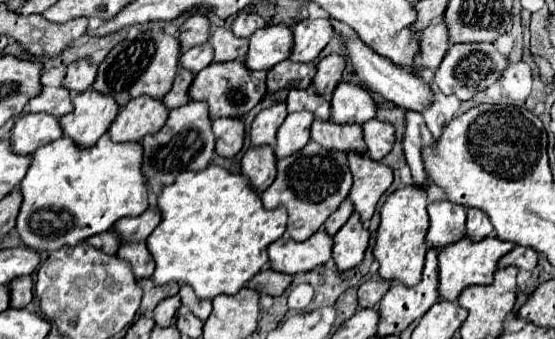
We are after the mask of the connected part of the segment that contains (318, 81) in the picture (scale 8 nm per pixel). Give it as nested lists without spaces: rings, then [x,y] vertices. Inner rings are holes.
[[[330,54],[330,56],[322,58],[318,62],[318,70],[316,70],[316,76],[312,80],[314,92],[318,92],[324,98],[330,98],[336,84],[340,82],[344,66],[346,66],[346,60],[342,56],[338,56],[338,54]]]

